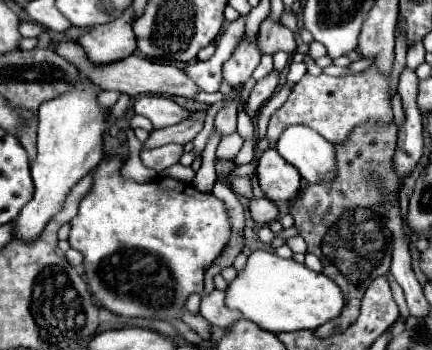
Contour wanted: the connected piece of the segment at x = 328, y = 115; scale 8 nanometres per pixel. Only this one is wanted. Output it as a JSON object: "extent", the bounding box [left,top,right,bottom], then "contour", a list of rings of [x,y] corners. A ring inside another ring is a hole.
{"extent":[267,19,407,147],"contour":[[[397,19],[397,31],[395,31],[395,59],[393,59],[393,71],[389,77],[385,77],[375,65],[371,65],[365,73],[349,75],[349,77],[329,77],[325,73],[313,77],[309,73],[303,75],[299,83],[295,83],[289,99],[279,107],[269,121],[267,137],[269,145],[273,147],[281,135],[283,129],[289,125],[305,125],[317,131],[321,137],[325,137],[331,143],[341,143],[353,127],[367,119],[377,119],[381,123],[389,123],[393,119],[391,111],[391,95],[397,91],[399,75],[405,69],[405,53],[407,53],[407,39],[405,39],[405,27],[403,21]]]}

